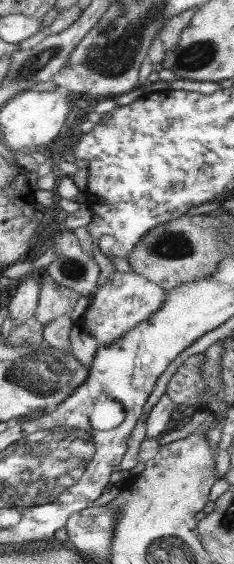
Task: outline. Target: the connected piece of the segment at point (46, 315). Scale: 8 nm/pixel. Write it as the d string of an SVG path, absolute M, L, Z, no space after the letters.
M44 277L41 280L40 295L34 316L42 327L60 315L71 317L79 297L80 295L73 289L60 285L50 277Z

